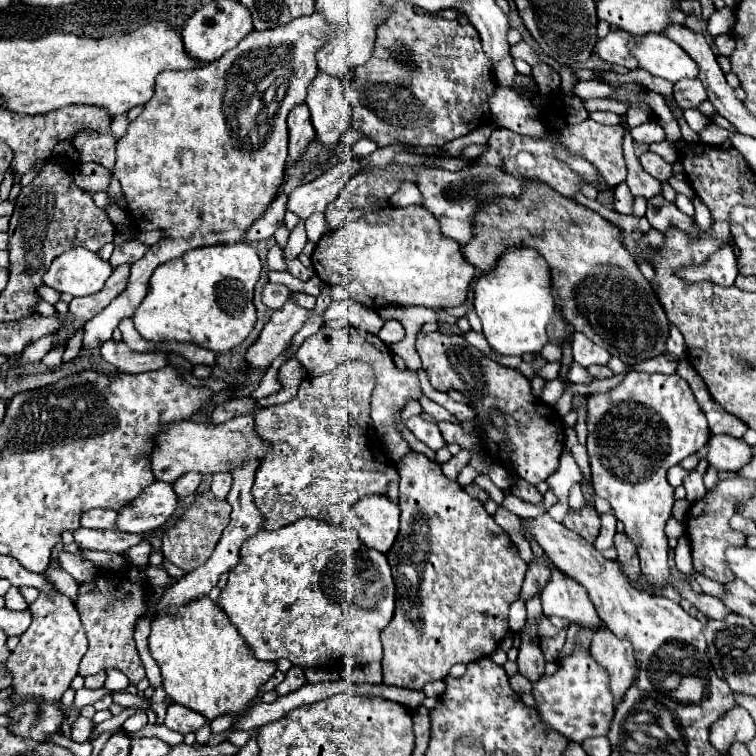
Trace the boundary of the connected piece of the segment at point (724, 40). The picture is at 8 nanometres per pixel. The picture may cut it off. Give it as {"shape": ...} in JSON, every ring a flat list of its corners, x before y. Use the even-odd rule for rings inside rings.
{"shape":[[725,33,715,38,715,44,721,55,729,57,736,47,735,40,732,35]]}

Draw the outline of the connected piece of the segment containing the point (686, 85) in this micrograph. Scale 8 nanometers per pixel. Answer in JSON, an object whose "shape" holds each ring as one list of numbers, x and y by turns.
{"shape":[[697,78,681,80,675,84,675,102,682,110,698,108,703,100,708,100,707,93]]}

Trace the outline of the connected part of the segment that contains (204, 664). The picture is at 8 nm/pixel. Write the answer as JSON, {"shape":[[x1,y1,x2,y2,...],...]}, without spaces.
{"shape":[[201,596,191,600,189,604,183,604,175,610,173,616,153,616,151,620,151,634,149,634,149,652,157,666,161,668,163,676,163,688,165,692,181,706,187,706,205,718,217,718,221,714,239,714,251,704,251,700,257,696,261,684,265,684,273,672,277,670,275,662,263,662,253,656,253,650,245,642,243,636,239,636,237,626,231,624,229,616,209,598]]}

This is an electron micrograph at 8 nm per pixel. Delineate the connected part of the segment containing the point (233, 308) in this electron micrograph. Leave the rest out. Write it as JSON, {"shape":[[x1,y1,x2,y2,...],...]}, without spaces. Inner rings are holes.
{"shape":[[251,244,195,248,153,272,149,294,135,310,133,324,145,340,193,342,213,352,227,352,247,338,257,320,253,286,259,276,261,262]]}

